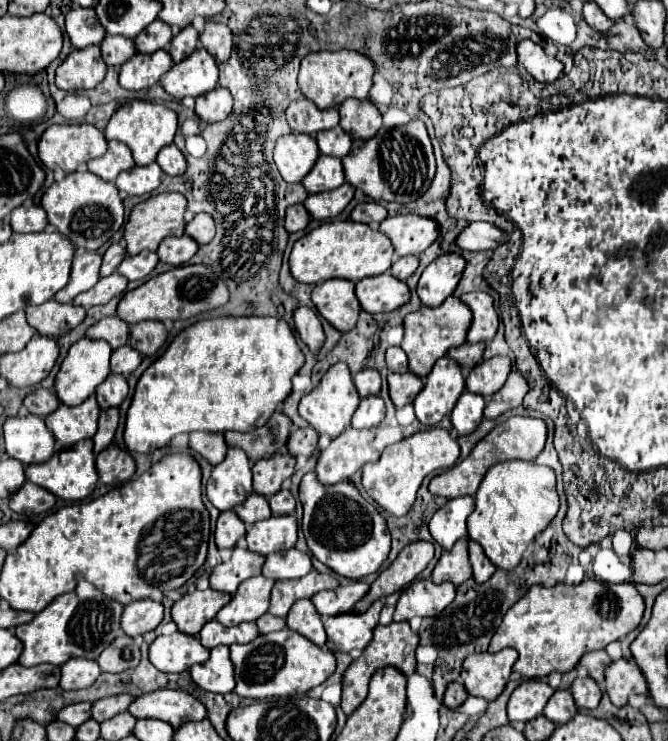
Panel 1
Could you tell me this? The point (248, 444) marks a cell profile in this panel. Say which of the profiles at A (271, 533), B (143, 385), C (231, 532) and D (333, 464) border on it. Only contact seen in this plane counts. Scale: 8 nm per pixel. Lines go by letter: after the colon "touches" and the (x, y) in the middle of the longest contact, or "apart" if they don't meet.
A: apart
B: touches (251, 430)
C: apart
D: apart

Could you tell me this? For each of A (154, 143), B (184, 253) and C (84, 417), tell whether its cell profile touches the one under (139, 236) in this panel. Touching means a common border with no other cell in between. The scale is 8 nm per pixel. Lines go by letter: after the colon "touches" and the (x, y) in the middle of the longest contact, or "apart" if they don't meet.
A: apart
B: touches (168, 236)
C: apart

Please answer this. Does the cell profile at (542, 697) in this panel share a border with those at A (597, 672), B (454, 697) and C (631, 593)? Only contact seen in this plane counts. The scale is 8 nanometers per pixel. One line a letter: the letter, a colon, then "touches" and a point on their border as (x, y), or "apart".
A: apart
B: apart
C: touches (535, 679)

